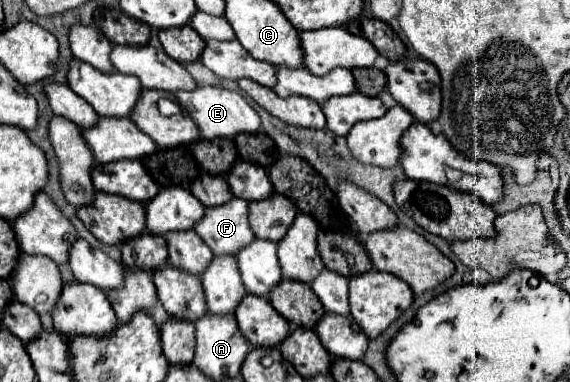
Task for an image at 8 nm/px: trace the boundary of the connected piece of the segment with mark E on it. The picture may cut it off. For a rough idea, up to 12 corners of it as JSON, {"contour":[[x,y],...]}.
{"contour":[[218,86],[174,92],[200,136],[258,132],[260,116]]}

